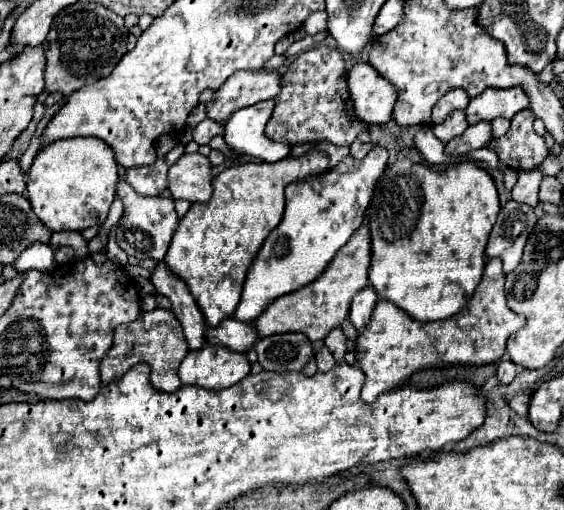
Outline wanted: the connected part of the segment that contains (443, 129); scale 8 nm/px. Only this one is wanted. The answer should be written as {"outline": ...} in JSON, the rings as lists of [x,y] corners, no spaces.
{"outline":[[[456,110],[456,112],[452,112],[442,124],[432,126],[432,132],[434,132],[434,136],[436,136],[440,142],[446,144],[448,140],[460,136],[466,128],[468,128],[466,112],[464,112],[464,110]]]}

